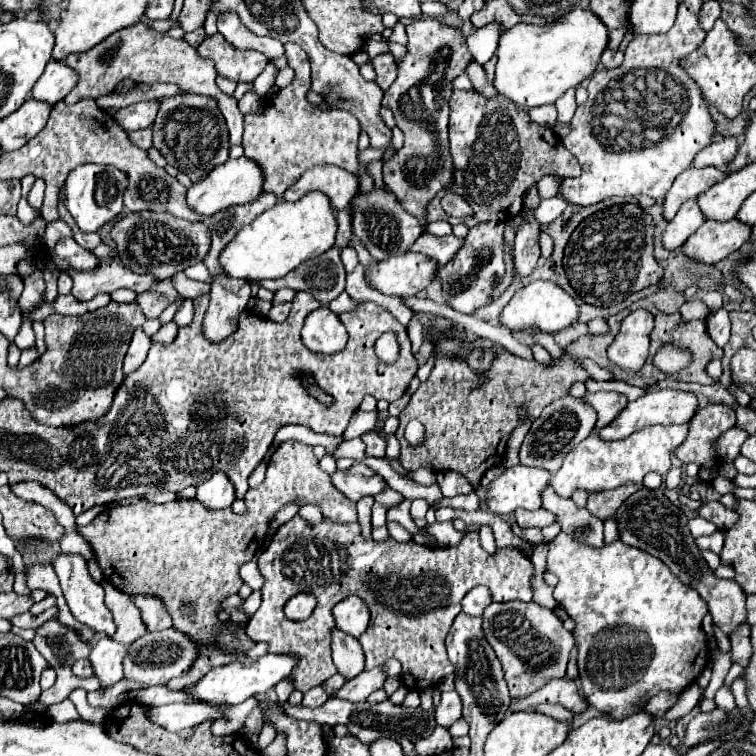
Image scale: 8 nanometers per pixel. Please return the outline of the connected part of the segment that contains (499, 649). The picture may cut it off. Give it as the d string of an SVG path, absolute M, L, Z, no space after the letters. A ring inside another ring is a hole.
M493 602L483 612L483 630L499 656L505 680L513 698L525 698L543 688L553 678L565 678L573 636L563 628L561 618L535 602Z

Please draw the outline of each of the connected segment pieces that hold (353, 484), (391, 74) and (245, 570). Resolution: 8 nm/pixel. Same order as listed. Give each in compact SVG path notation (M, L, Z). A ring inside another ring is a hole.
M339 470L331 474L331 482L335 484L335 488L339 492L343 492L353 502L357 502L363 496L375 496L385 488L385 482L381 476L365 478L365 476L357 476L357 474L339 472Z
M391 52L389 54L383 54L383 56L377 56L375 60L373 60L373 68L375 68L375 82L379 84L379 88L385 92L391 84L393 84L393 80L395 80L395 76L397 76L397 64L395 64L395 58Z
M259 551L247 562L247 564L243 564L241 568L239 568L239 576L241 576L241 580L247 584L247 586L251 586L253 590L259 590L261 586L263 586L263 576L261 576L261 572L259 568L257 568L257 558L262 551Z

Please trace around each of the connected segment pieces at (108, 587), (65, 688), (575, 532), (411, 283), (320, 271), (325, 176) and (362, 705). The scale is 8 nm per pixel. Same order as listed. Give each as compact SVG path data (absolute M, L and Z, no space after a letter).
M101 580L99 584L105 590L105 606L113 612L113 618L119 624L117 634L113 638L123 644L135 642L139 636L143 636L147 632L147 628L143 628L143 622L139 620L139 608L135 608L131 598L121 594L107 580Z
M51 618L51 620L47 620L45 624L39 626L33 644L35 644L35 648L39 648L39 652L45 656L45 660L49 662L49 666L53 666L55 672L57 672L57 682L55 682L55 686L53 686L53 704L63 702L75 688L83 688L83 690L87 690L87 692L93 692L93 690L99 688L99 682L97 682L93 676L91 676L91 678L79 678L79 676L75 676L75 674L71 672L71 664L73 664L75 660L79 660L79 658L87 658L89 652L91 652L91 648L79 638L79 634L77 634L75 630L65 628L63 624L59 624L57 620Z
M551 484L543 490L541 508L555 514L563 532L571 534L573 538L581 540L587 546L595 546L595 548L603 546L603 522L597 516L593 516L587 508L575 506L571 498L559 496L551 488Z
M405 252L371 264L365 270L365 280L381 294L407 298L415 296L433 282L435 268L435 260L427 260L427 256L415 256L415 252Z
M333 246L323 256L309 260L307 264L301 264L283 278L263 280L261 286L265 286L271 292L277 292L281 288L311 292L323 306L327 306L345 290L345 266L339 258L339 252L341 250Z
M315 166L307 170L293 186L289 186L283 194L285 202L301 200L301 196L317 190L329 198L331 210L337 214L339 210L345 210L351 202L351 196L355 196L359 186L359 180L337 166Z
M329 698L319 708L291 706L289 702L279 702L279 706L283 707L283 712L287 716L297 718L297 720L315 720L315 722L327 724L331 728L337 724L345 724L349 728L349 732L365 744L371 744L377 738L395 738L395 740L399 740L401 736L405 736L409 740L427 738L427 736L431 736L431 732L437 726L433 712L427 712L423 708L395 706L395 704L391 704L391 700L385 700L383 704L367 704L367 702L349 702L349 700L341 700L341 698Z

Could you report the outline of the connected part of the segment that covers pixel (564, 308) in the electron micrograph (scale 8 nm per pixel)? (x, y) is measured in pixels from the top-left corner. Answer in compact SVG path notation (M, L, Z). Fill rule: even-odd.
M535 280L525 284L523 288L519 288L513 298L509 300L509 304L501 310L499 314L499 322L511 332L517 334L521 330L531 330L531 328L539 328L541 332L559 332L569 328L579 316L579 306L575 302L575 298L571 298L563 288L559 288L557 284L549 282L549 280Z

